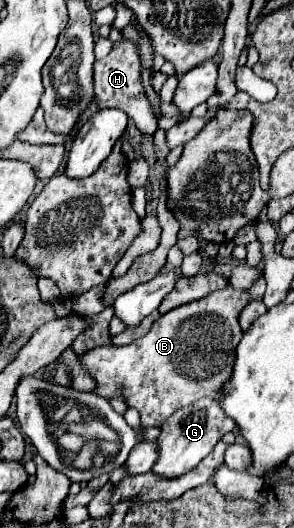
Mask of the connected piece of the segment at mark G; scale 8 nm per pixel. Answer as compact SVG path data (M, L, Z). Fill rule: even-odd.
M200 399L194 405L188 405L180 411L176 411L172 417L168 417L162 423L162 433L158 437L158 447L160 447L160 459L152 467L154 473L162 477L178 477L190 469L194 469L222 439L224 433L234 431L236 421L232 421L228 415L222 413L218 401L208 401Z

